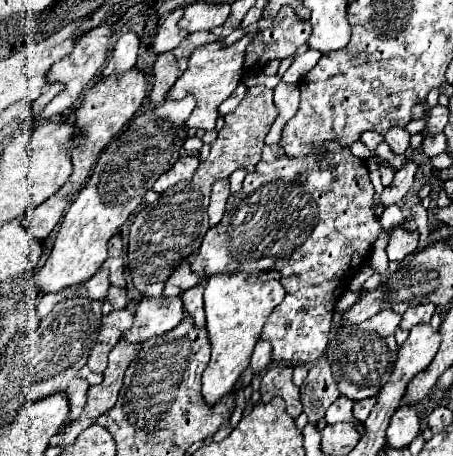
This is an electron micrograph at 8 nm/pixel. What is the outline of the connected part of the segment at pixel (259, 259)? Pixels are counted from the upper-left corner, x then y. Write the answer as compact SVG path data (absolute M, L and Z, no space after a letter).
M275 143L275 145L265 145L263 147L263 157L261 161L257 163L257 171L255 173L247 173L245 181L243 181L243 189L241 189L241 195L231 195L227 199L227 205L225 205L225 215L221 219L219 225L211 227L207 231L207 235L203 237L203 243L199 247L199 253L195 257L195 261L191 263L193 267L193 273L201 275L201 277L211 277L211 275L217 275L217 273L227 273L227 275L233 275L233 273L251 273L251 271L277 271L281 275L281 283L285 287L285 299L281 303L281 307L275 307L269 321L265 323L263 331L261 331L261 339L269 341L273 351L271 351L271 357L275 361L291 361L291 363L301 363L301 365L313 365L325 351L327 343L329 343L329 331L331 331L331 317L333 317L333 307L335 303L339 301L339 297L347 291L349 287L349 281L355 277L355 273L365 265L365 261L369 259L371 255L371 249L375 247L375 241L381 237L383 229L381 229L381 223L379 223L379 217L375 215L373 211L373 199L375 199L375 189L369 181L369 169L367 169L367 163L359 157L355 157L349 147L341 147L339 143L323 143L321 149L313 149L309 155L301 157L301 159L293 159L293 157L287 157L283 153L283 149Z

